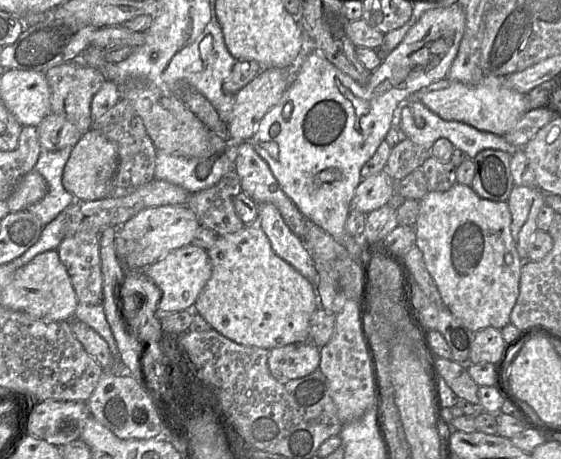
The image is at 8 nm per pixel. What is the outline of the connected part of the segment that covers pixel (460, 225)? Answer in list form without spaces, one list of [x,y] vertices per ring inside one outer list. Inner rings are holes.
[[[455,183],[445,192],[429,192],[419,201],[419,213],[414,226],[415,245],[422,252],[426,268],[443,303],[475,333],[486,327],[501,330],[511,323],[511,312],[519,296],[520,275],[524,263],[512,237],[511,223],[508,202],[483,199],[471,186],[460,183]]]

